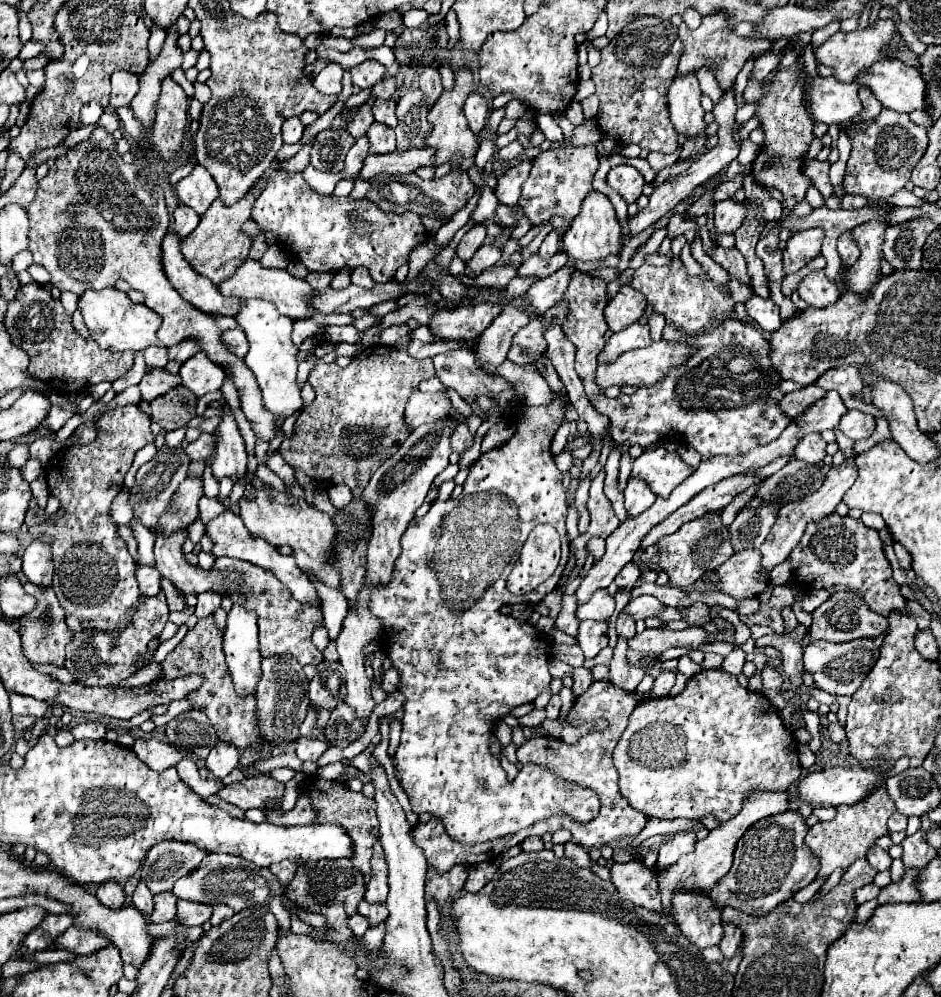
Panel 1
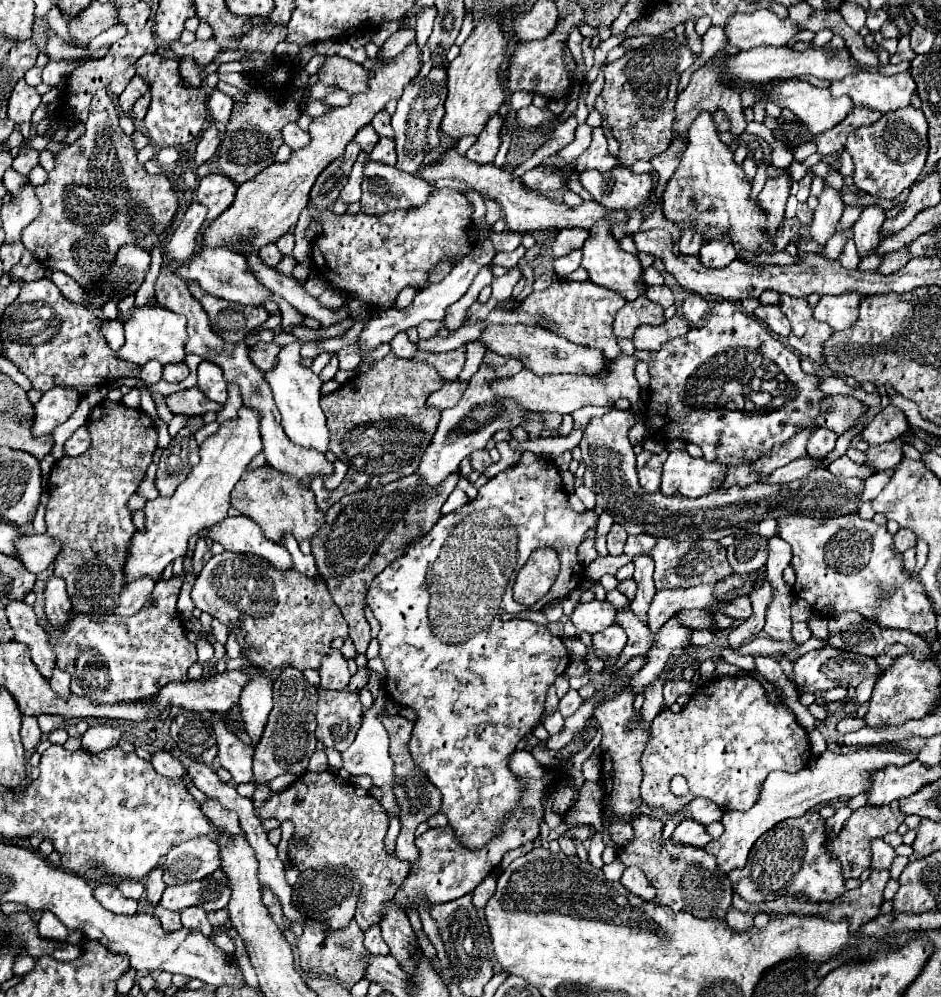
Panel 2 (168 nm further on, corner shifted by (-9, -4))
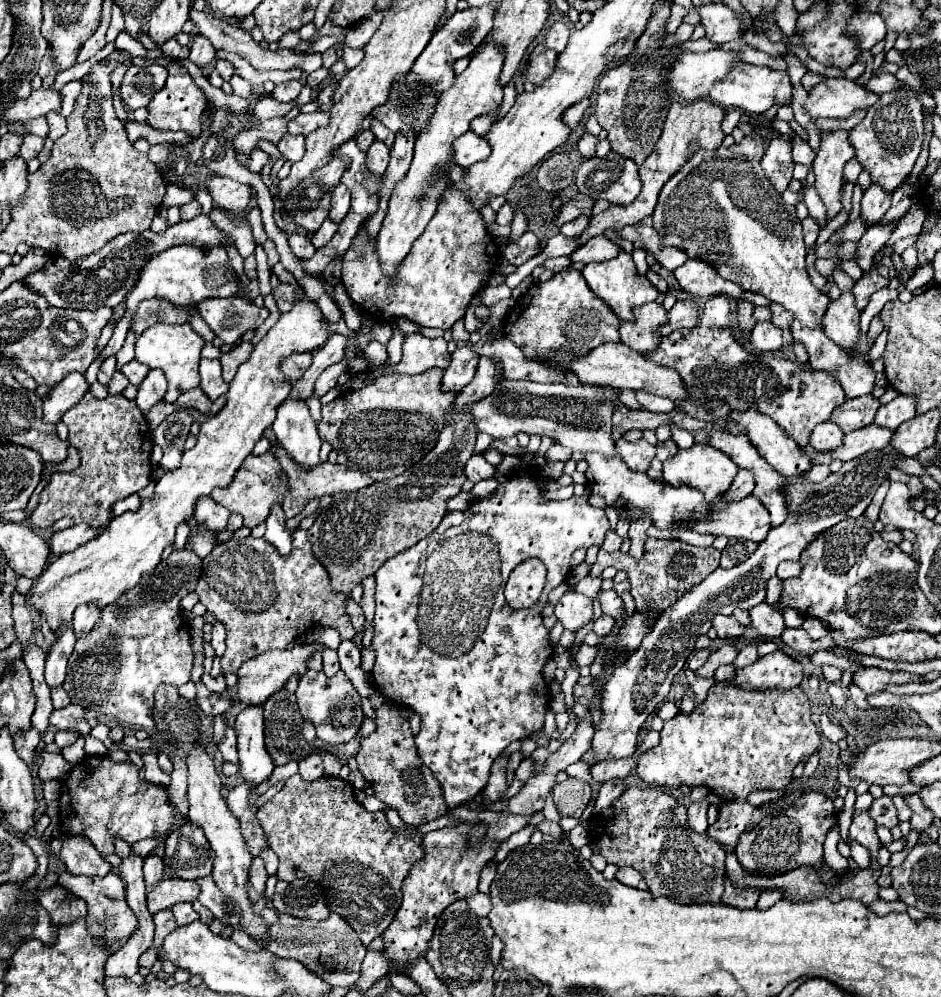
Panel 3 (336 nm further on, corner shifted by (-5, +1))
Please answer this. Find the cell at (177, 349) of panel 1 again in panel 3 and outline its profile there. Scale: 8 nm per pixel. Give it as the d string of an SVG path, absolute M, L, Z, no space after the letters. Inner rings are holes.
M155 368L151 370L151 374L147 374L145 382L139 384L139 392L137 392L137 406L143 410L143 414L147 414L155 404L159 404L163 400L163 394L167 392L167 378L163 374L163 370Z

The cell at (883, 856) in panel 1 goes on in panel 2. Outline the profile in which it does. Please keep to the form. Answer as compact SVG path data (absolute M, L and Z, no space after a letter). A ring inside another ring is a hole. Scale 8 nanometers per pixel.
M883 839L871 841L871 869L885 871L885 869L891 867L895 857L897 857L895 849L891 845L887 845Z

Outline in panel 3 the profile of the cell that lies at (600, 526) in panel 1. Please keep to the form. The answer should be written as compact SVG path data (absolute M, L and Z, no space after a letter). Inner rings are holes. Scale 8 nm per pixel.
M609 528L609 532L605 534L605 540L603 540L601 548L605 552L617 552L617 550L620 550L621 544L623 544L623 538L613 528Z

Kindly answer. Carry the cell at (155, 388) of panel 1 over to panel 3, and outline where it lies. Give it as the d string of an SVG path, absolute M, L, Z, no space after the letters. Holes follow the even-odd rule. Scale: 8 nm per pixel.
M193 388L193 390L187 390L183 392L179 398L177 398L177 406L189 410L199 410L203 414L217 414L223 406L225 406L225 400L227 396L223 394L223 398L217 398L217 400L209 400L201 388Z

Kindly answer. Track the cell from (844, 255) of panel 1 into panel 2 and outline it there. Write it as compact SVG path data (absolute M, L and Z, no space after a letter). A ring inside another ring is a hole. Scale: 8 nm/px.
M869 205L863 209L861 217L853 225L855 233L855 245L861 257L867 257L877 245L879 245L879 227L885 221L885 211L879 205Z

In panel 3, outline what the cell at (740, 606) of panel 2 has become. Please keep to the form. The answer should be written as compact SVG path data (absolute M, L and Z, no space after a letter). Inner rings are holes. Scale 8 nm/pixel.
M761 602L753 608L749 608L747 612L751 616L751 624L757 628L757 632L763 638L779 638L779 634L785 628L783 616L779 610L773 610L767 602Z

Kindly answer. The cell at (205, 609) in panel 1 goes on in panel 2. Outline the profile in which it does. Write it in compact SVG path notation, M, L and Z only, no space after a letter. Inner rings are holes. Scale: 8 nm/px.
M213 619L211 633L213 633L213 637L217 639L217 643L221 643L221 645L225 645L225 643L227 643L227 635L229 635L229 631L227 631L227 627L225 627L221 621Z

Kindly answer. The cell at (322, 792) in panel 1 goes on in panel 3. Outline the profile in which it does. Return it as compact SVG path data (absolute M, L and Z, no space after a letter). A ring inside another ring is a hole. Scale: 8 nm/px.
M301 774L291 776L281 792L277 792L259 808L257 818L263 824L269 846L279 856L279 880L319 880L319 884L327 890L327 902L331 902L331 910L341 914L353 926L365 946L387 930L401 902L401 882L407 876L411 862L423 856L423 848L419 846L421 836L397 836L383 812L367 812L355 800L355 788L349 782L333 776L321 776L313 782L305 782Z

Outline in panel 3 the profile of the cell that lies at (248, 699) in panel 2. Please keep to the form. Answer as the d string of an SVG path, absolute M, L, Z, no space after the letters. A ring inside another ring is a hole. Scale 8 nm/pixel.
M249 706L241 710L235 722L235 732L241 776L255 784L265 782L275 766L263 742L263 706Z

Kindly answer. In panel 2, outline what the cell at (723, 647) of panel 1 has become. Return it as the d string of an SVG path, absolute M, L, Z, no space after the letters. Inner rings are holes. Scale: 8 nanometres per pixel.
M811 637L808 641L803 644L798 645L797 649L791 654L782 653L781 656L789 659L791 662L796 661L799 657L808 653L812 650L820 649L824 647L826 643L819 638Z

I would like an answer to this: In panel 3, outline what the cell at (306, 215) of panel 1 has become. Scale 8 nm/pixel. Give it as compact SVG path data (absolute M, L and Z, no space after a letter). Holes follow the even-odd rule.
M449 186L425 232L413 242L411 252L397 266L395 278L381 274L377 244L361 226L343 256L341 282L355 306L373 320L391 322L393 318L403 316L419 326L447 330L465 316L471 298L487 284L497 256L499 250L491 234L487 234L481 214L469 204L461 190Z

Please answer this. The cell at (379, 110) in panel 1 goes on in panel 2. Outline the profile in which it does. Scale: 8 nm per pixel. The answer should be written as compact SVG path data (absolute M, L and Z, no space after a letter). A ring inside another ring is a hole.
M379 111L373 121L371 121L373 129L377 131L377 135L385 135L385 137L393 137L393 129L389 123L389 113L387 111Z

